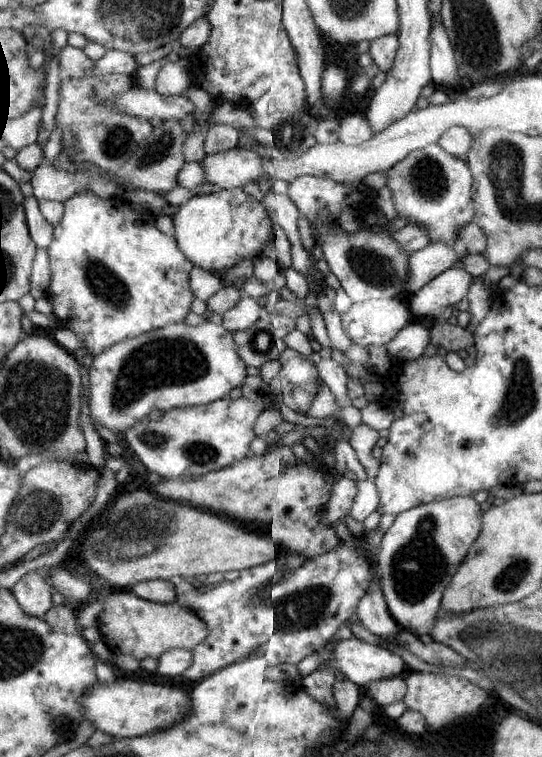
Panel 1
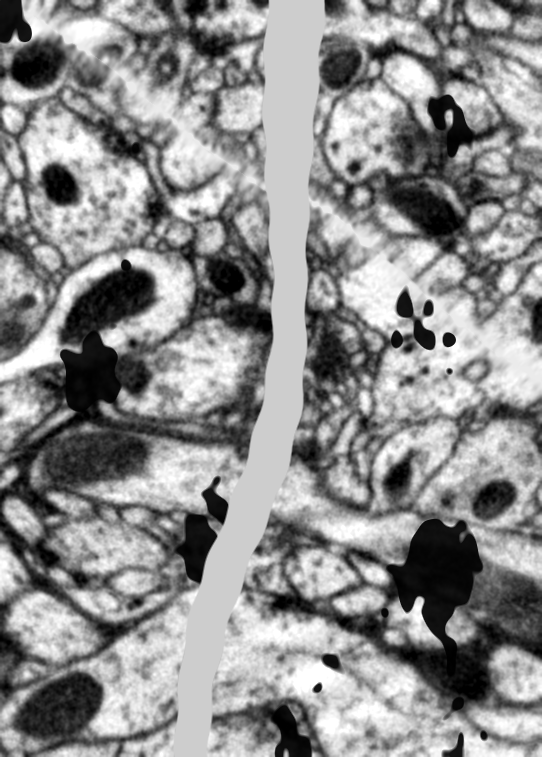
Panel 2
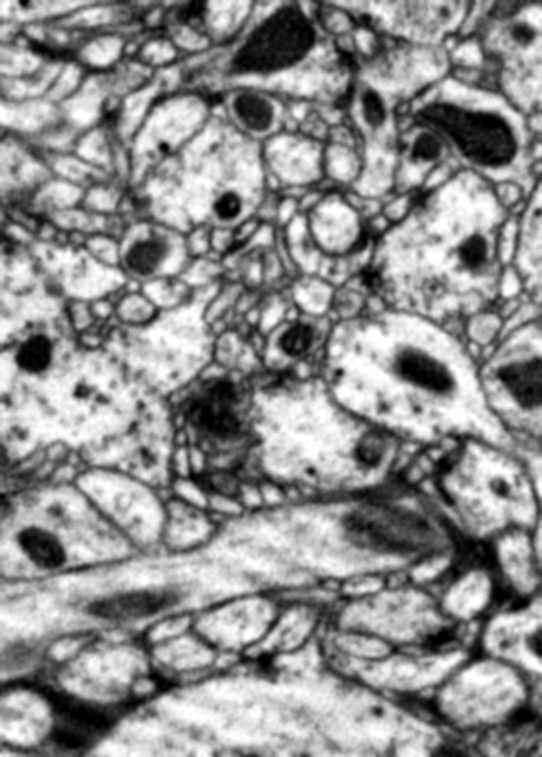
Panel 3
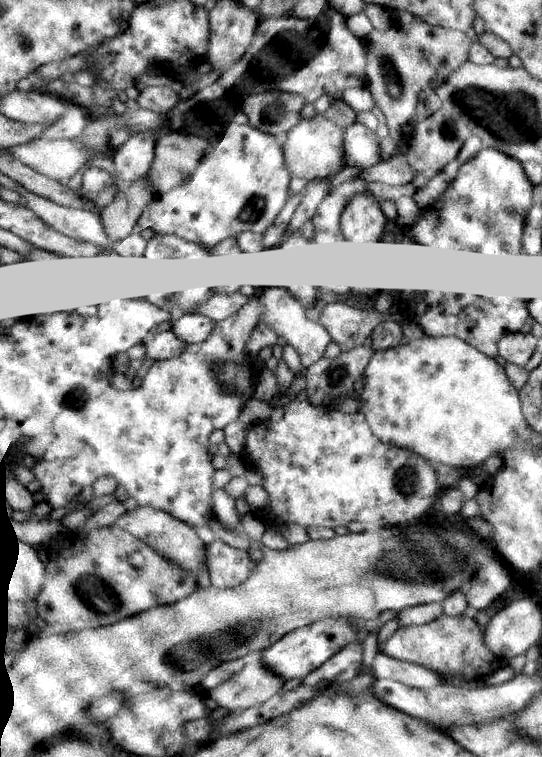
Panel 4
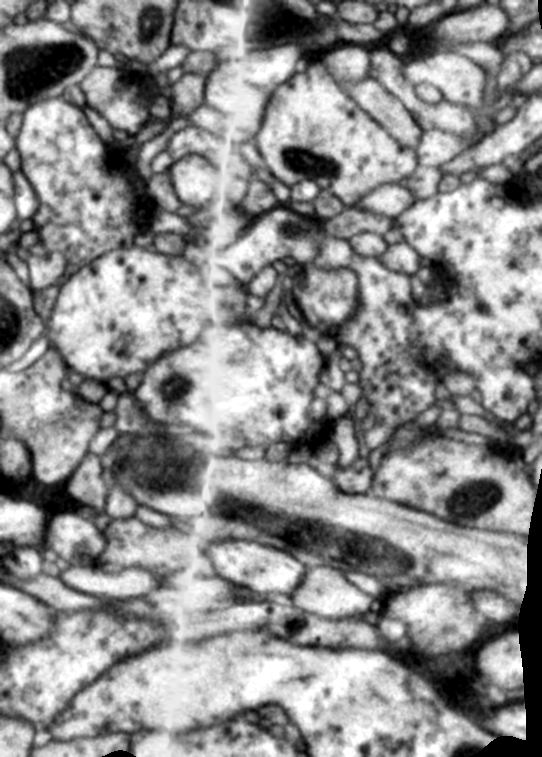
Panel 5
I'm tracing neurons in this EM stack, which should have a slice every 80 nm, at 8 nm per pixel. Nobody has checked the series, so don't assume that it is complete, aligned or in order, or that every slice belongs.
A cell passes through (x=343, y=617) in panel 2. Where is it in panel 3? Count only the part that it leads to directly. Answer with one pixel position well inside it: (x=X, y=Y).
(x=185, y=653)

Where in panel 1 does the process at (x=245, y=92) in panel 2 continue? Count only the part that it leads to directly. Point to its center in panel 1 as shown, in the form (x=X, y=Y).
(x=228, y=169)

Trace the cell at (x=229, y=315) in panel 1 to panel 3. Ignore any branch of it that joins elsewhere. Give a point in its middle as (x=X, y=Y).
(x=314, y=296)

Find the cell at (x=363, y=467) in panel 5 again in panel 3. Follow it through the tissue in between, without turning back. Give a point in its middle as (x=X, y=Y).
(x=188, y=527)

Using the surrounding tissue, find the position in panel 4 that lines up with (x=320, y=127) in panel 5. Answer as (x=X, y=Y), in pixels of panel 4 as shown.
(x=223, y=182)

